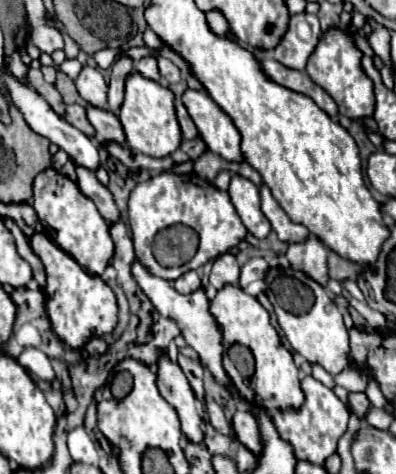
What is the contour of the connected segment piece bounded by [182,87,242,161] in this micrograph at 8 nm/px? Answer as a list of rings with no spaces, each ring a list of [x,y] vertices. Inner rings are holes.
[[[188,87],[182,95],[182,103],[210,151],[228,161],[242,161],[240,133],[236,131],[232,119],[228,119],[228,115],[224,115],[224,111],[220,111],[220,107],[216,107],[204,91]]]

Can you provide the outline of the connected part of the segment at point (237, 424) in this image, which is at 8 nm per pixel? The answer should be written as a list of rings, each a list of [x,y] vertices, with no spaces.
[[[236,413],[232,429],[234,429],[238,441],[242,445],[246,445],[254,455],[262,453],[262,447],[264,447],[262,445],[262,435],[260,435],[258,421],[252,413]]]

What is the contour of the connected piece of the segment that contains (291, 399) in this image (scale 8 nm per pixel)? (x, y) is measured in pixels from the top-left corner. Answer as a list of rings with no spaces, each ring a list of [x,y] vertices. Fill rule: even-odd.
[[[228,285],[218,289],[216,297],[210,301],[210,313],[220,325],[224,344],[224,353],[222,356],[223,367],[236,387],[238,393],[241,390],[241,397],[250,401],[249,393],[254,395],[254,405],[262,407],[266,411],[286,411],[286,409],[298,409],[304,403],[304,393],[300,389],[300,379],[298,379],[298,367],[292,361],[292,353],[280,343],[278,333],[270,325],[268,311],[256,301],[256,297],[246,295],[240,287]],[[234,343],[246,345],[254,359],[256,359],[256,371],[254,377],[247,382],[238,372],[228,355],[228,349]]]

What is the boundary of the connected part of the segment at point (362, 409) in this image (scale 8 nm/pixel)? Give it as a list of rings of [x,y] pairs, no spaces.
[[[348,393],[348,409],[360,421],[364,421],[366,419],[366,413],[370,409],[370,399],[366,397],[366,393]]]

